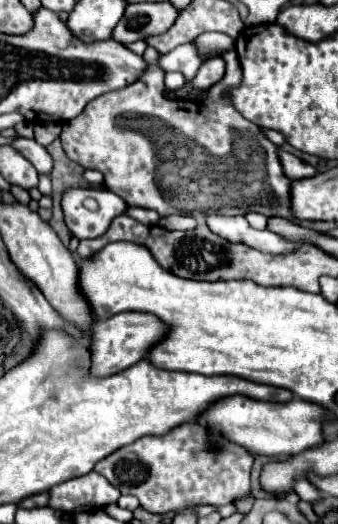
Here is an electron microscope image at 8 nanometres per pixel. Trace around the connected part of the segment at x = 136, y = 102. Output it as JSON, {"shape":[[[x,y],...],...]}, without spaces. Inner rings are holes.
{"shape":[[[147,46],[143,58],[147,60],[149,70],[135,84],[91,100],[75,120],[63,124],[61,144],[65,154],[83,168],[99,170],[105,176],[107,190],[121,196],[127,204],[155,210],[161,216],[183,214],[197,220],[209,214],[237,216],[259,212],[263,216],[273,216],[273,164],[279,164],[279,148],[259,132],[259,126],[245,120],[233,104],[223,98],[227,90],[241,82],[237,52],[231,50],[223,54],[223,60],[227,62],[225,78],[209,88],[209,98],[203,104],[183,98],[165,98],[165,73],[157,68],[157,56],[159,52]]]}

